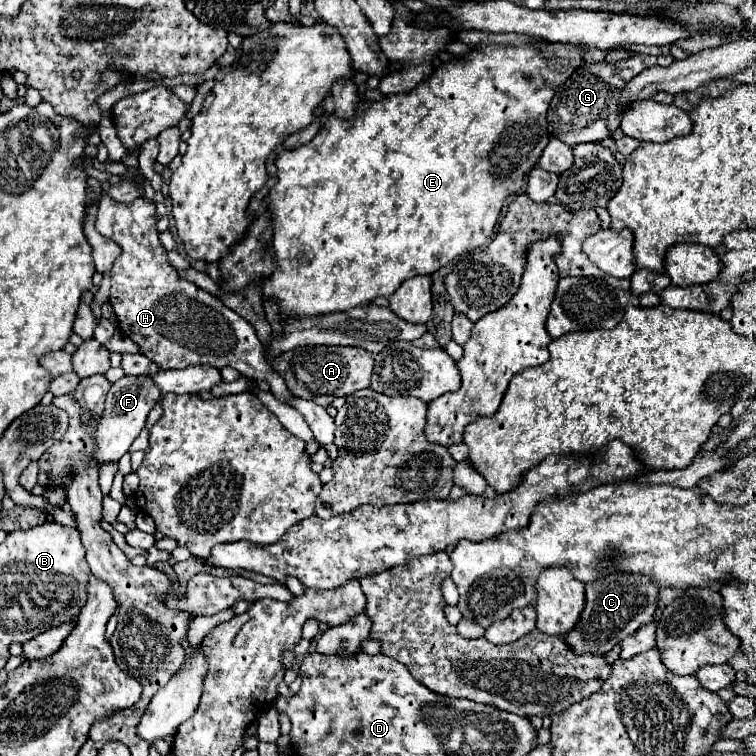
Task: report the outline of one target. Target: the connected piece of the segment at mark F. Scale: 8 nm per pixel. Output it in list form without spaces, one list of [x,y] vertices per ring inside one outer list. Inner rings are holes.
[[[122,377],[120,381],[116,381],[108,395],[106,395],[106,403],[104,403],[104,413],[98,421],[98,427],[94,431],[94,461],[98,465],[102,463],[118,463],[120,457],[130,449],[130,445],[134,443],[134,439],[138,437],[138,433],[144,429],[146,425],[146,417],[150,413],[150,409],[158,403],[160,399],[160,389],[150,381],[150,377]]]

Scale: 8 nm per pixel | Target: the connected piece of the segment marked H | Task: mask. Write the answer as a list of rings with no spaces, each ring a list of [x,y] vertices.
[[[102,197],[98,205],[98,233],[112,239],[122,249],[120,257],[112,265],[110,289],[110,305],[118,319],[120,331],[130,337],[140,347],[140,353],[152,359],[160,369],[184,369],[190,365],[212,365],[222,369],[224,365],[230,365],[254,381],[268,381],[270,391],[278,401],[292,403],[292,407],[304,415],[322,447],[332,443],[334,419],[324,407],[312,401],[302,401],[288,391],[284,379],[264,357],[264,345],[256,337],[254,327],[238,313],[228,309],[218,297],[178,277],[166,259],[166,249],[158,239],[154,213],[156,207],[144,197],[138,197],[130,203],[116,203],[108,197]]]

